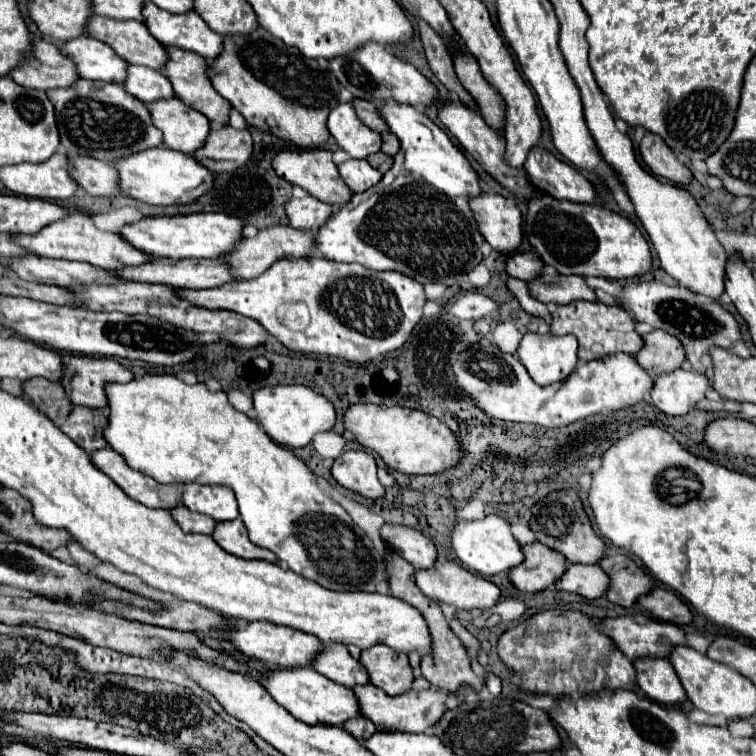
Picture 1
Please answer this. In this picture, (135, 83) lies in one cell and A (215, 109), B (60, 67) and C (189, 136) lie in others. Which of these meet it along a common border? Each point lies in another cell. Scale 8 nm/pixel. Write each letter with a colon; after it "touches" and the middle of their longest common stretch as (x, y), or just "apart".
A: touches (169, 81)
B: apart
C: touches (159, 98)

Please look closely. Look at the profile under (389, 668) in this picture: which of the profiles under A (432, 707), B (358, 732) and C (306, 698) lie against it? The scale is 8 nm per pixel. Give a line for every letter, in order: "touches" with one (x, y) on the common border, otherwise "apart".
A: touches (385, 692)
B: apart
C: apart

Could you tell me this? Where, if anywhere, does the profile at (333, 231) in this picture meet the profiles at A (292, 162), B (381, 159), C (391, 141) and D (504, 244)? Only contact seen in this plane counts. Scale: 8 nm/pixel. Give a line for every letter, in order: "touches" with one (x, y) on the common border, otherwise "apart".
A: touches (345, 202)
B: touches (391, 166)
C: touches (397, 139)
D: touches (473, 215)

